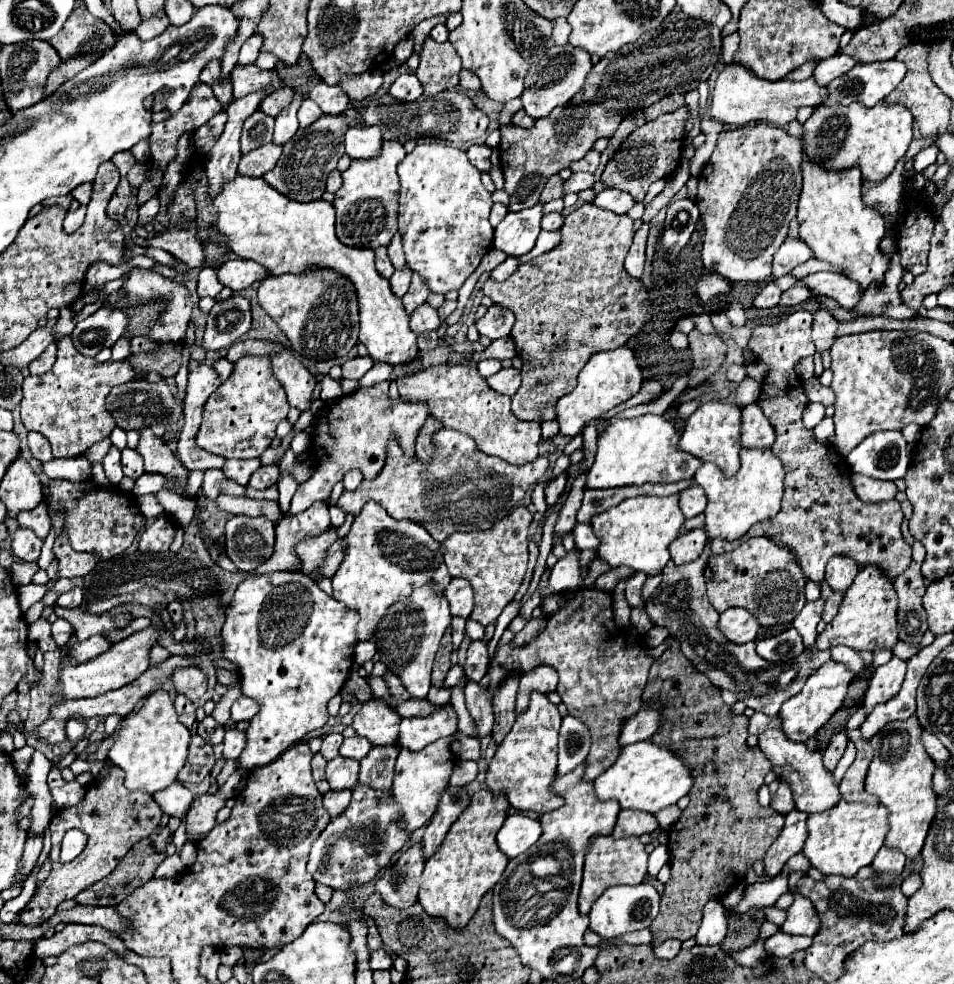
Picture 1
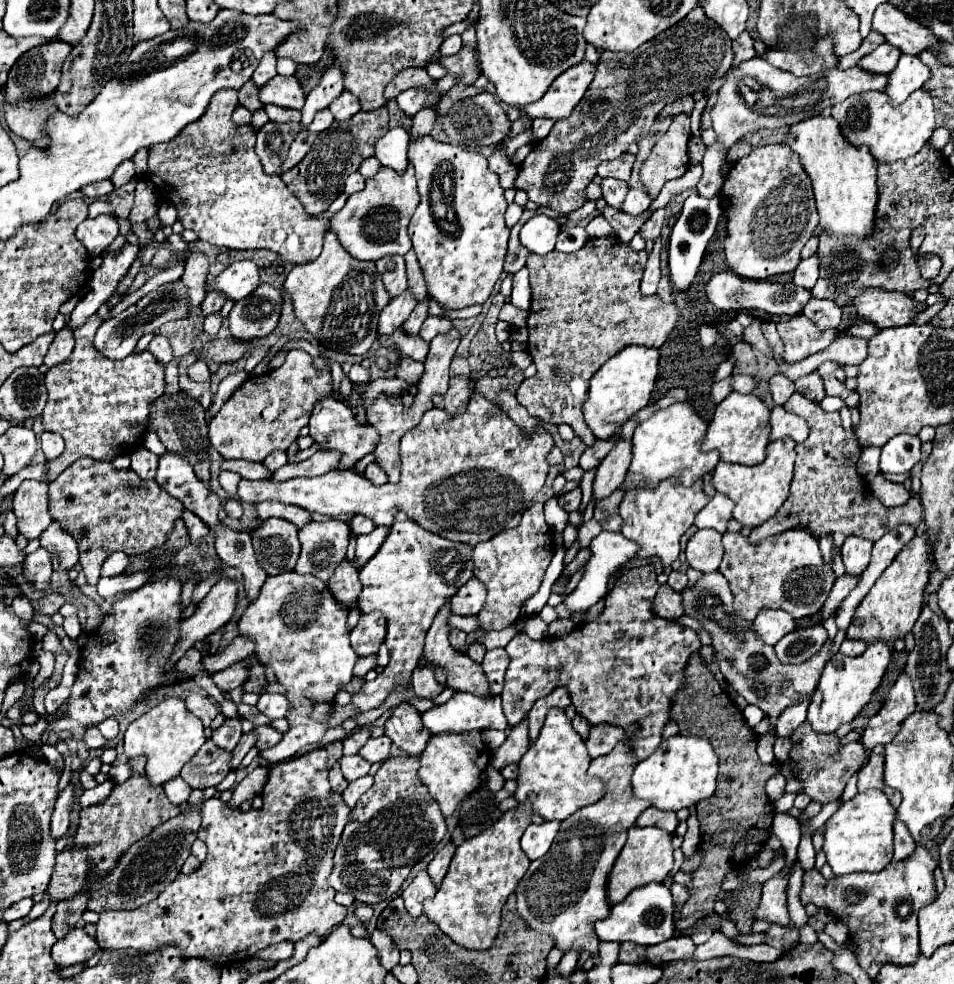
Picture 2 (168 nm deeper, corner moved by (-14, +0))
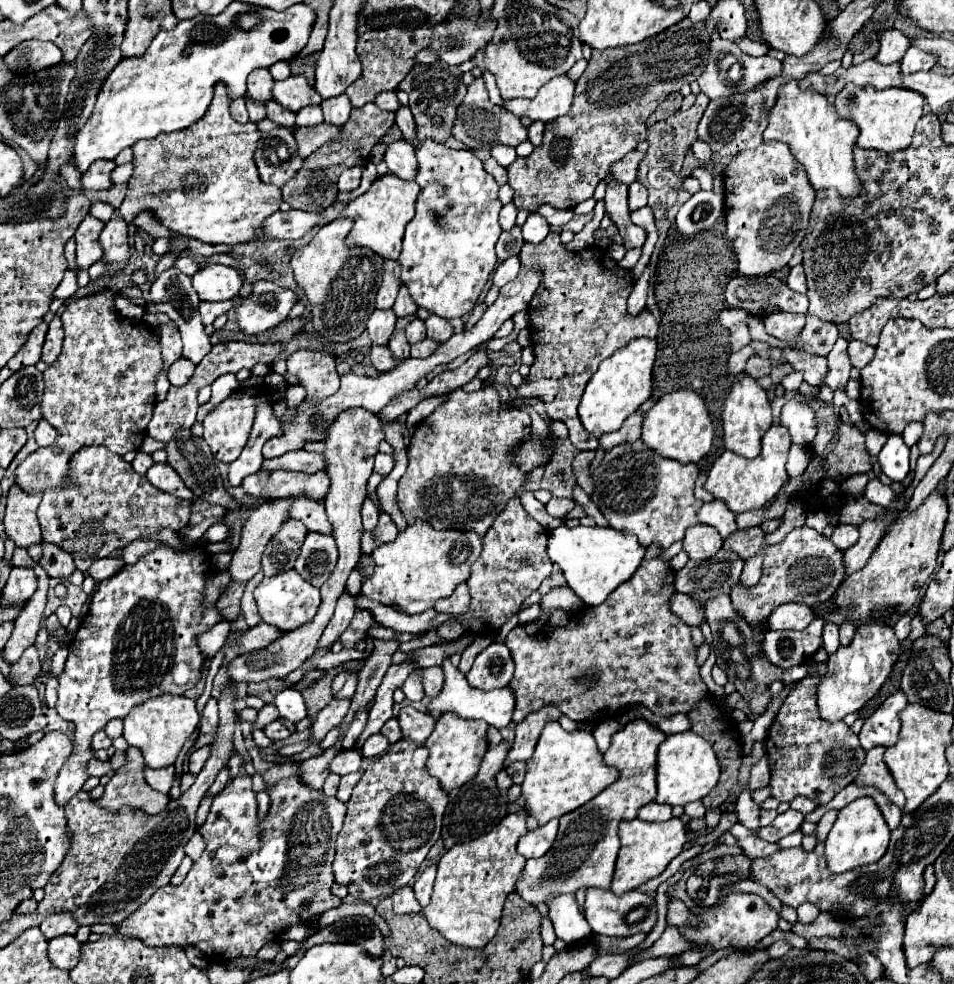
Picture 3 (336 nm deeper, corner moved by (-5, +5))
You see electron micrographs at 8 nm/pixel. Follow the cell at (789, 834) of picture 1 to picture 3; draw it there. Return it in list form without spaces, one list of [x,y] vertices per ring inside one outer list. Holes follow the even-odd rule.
[[[729,893],[719,909],[711,909],[703,915],[705,927],[703,929],[681,929],[685,939],[689,939],[693,945],[709,947],[711,951],[717,951],[721,947],[735,945],[737,949],[751,947],[765,935],[769,935],[773,929],[777,929],[779,915],[777,911],[767,905],[767,901],[753,893]]]

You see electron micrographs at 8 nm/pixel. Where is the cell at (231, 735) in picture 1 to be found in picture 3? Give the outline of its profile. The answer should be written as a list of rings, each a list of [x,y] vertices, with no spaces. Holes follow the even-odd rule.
[[[279,721],[269,723],[263,731],[265,731],[265,735],[267,735],[269,739],[273,739],[273,741],[281,741],[281,739],[287,739],[287,737],[291,735],[291,731],[287,729],[287,725],[285,725],[285,723],[279,723]]]

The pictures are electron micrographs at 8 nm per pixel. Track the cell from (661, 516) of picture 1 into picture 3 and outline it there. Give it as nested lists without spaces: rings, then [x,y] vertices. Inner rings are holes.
[[[641,441],[631,445],[623,443],[607,451],[601,465],[595,469],[595,491],[591,499],[613,529],[637,535],[643,547],[657,543],[665,551],[675,541],[683,539],[687,527],[697,523],[697,509],[703,505],[703,501],[693,495],[697,475],[699,467],[695,463],[683,465],[659,457]]]

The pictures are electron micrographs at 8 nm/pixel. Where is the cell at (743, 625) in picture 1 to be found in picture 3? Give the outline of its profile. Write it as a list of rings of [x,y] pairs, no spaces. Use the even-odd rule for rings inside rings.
[[[785,603],[771,611],[771,615],[765,621],[765,627],[769,631],[777,629],[805,629],[807,623],[813,621],[813,609],[807,605],[797,603]]]

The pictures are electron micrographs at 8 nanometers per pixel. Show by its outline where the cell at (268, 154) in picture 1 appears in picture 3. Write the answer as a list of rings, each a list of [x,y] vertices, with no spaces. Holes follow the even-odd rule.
[[[315,125],[315,127],[307,127],[307,129],[297,129],[295,127],[295,141],[297,141],[297,149],[299,149],[299,157],[307,157],[311,155],[315,149],[319,149],[321,145],[325,145],[331,139],[339,137],[339,127],[335,125]]]

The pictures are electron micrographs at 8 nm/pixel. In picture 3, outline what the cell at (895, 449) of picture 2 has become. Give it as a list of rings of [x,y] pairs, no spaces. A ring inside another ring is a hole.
[[[889,435],[877,459],[881,471],[893,481],[903,481],[909,473],[909,447],[905,445],[901,435]]]

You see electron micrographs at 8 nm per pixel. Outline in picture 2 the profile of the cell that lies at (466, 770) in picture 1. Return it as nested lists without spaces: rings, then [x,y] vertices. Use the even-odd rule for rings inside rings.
[[[488,766],[488,770],[486,770],[486,786],[488,786],[488,790],[498,792],[498,790],[504,788],[504,782],[506,782],[504,776],[500,772],[496,772],[496,770],[492,770],[492,766]]]

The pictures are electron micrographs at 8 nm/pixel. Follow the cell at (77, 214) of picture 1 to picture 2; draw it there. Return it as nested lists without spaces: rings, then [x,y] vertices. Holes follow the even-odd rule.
[[[106,214],[98,218],[86,218],[76,230],[76,238],[84,244],[84,248],[88,250],[88,256],[92,258],[100,256],[116,236],[118,236],[116,218]]]

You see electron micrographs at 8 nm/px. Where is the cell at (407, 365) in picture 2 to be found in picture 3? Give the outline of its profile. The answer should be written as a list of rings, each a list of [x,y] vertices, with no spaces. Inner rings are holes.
[[[379,345],[371,347],[371,363],[377,367],[377,371],[391,371],[399,365],[399,361],[391,355],[389,347],[379,347]]]

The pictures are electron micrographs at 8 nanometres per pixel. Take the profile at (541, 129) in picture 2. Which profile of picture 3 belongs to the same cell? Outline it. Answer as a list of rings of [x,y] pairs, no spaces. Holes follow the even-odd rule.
[[[533,121],[531,127],[527,129],[527,137],[533,145],[541,145],[541,139],[543,139],[543,129],[545,129],[545,123],[543,121]]]

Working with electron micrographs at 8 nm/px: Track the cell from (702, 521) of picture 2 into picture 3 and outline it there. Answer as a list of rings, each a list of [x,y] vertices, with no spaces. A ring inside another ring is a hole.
[[[719,499],[703,503],[703,507],[697,513],[697,519],[699,519],[699,523],[715,527],[723,539],[729,537],[733,531],[737,531],[735,513],[731,513],[727,509],[727,505],[723,501],[719,501]]]

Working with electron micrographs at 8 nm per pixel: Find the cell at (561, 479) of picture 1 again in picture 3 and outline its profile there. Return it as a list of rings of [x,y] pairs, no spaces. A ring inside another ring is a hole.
[[[553,497],[549,503],[547,503],[547,513],[551,517],[557,517],[557,519],[563,519],[567,511],[571,511],[575,507],[575,501],[573,499],[559,499],[559,497]]]

